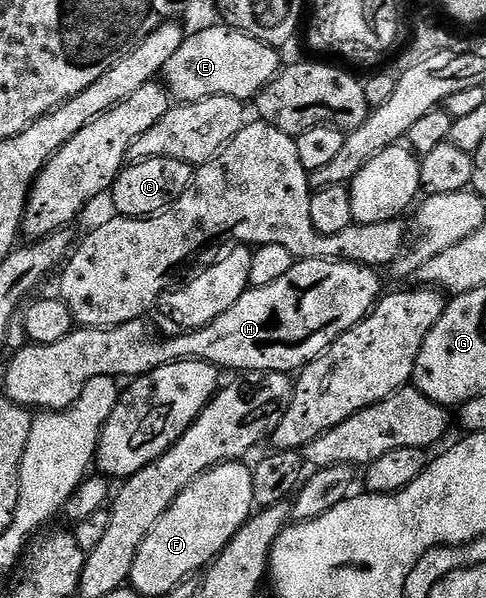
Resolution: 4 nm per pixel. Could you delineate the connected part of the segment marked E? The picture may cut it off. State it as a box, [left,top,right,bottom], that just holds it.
[161,23,280,104]

